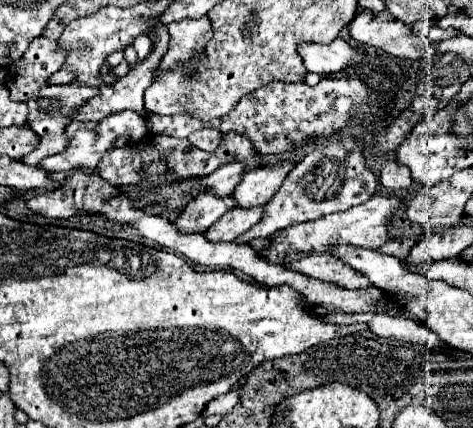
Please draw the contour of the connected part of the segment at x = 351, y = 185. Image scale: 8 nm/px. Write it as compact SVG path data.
M351 137L335 139L325 147L313 149L301 163L293 167L293 171L285 177L283 185L277 189L273 199L265 205L261 221L253 229L237 237L235 243L241 245L259 237L265 239L271 237L275 231L289 227L291 223L315 221L329 213L347 211L373 197L375 187L377 187L377 177L365 165L361 143Z

